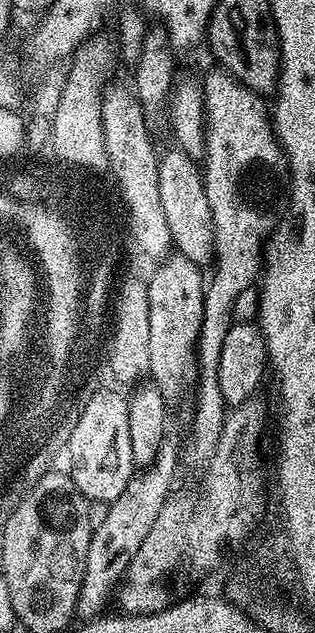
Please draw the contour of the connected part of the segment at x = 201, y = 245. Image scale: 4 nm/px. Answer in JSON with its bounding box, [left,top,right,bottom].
[158,148,216,268]

